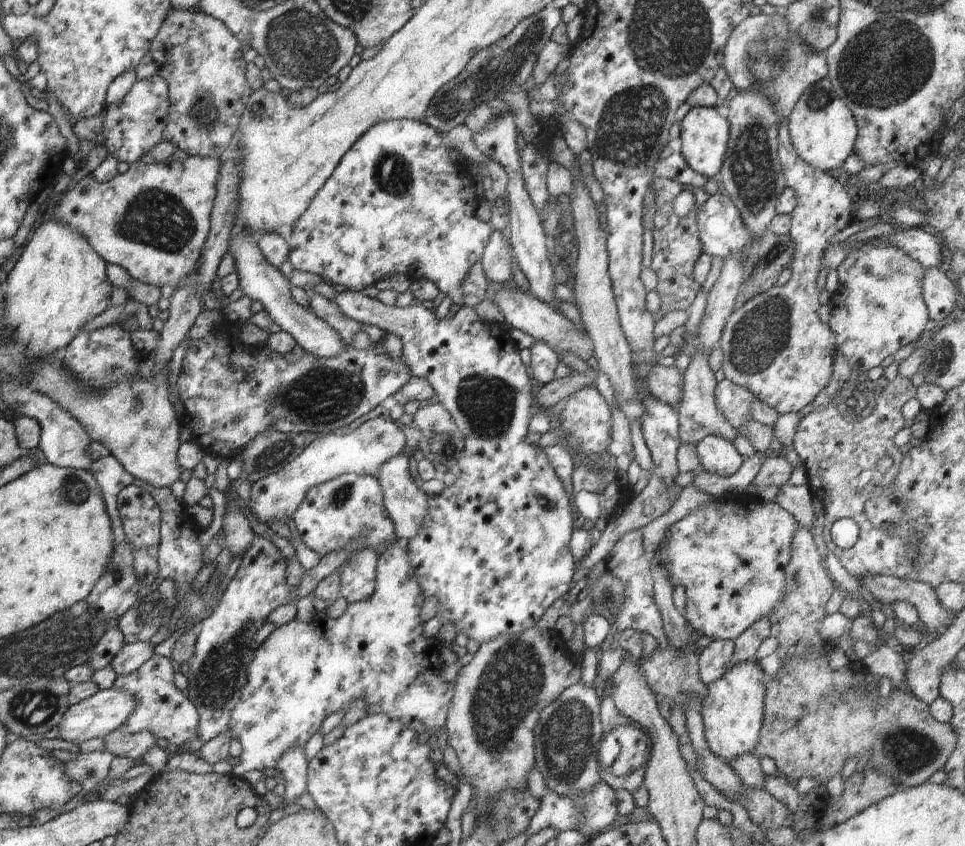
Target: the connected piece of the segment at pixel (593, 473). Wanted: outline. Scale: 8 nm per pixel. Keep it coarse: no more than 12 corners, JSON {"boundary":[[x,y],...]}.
{"boundary":[[581,388],[537,442],[574,458],[576,492],[601,494],[612,441],[608,402]]}

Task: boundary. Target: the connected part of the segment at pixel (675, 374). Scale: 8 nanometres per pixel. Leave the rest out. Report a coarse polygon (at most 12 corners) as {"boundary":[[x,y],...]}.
{"boundary":[[656,363],[647,386],[659,401],[676,406],[683,376],[674,365]]}

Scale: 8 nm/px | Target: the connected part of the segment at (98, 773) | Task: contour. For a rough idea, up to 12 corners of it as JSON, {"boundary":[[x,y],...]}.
{"boundary":[[80,753],[64,764],[69,781],[88,793],[109,776],[113,754]]}

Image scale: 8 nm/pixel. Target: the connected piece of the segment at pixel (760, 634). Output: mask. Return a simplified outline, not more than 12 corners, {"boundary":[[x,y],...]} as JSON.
{"boundary":[[764,617],[735,638],[729,666],[756,660],[756,650],[771,636]]}

